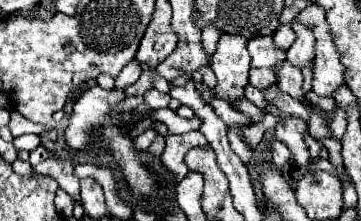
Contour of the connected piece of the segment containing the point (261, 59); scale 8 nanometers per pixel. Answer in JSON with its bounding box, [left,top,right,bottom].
[248,37,286,67]

